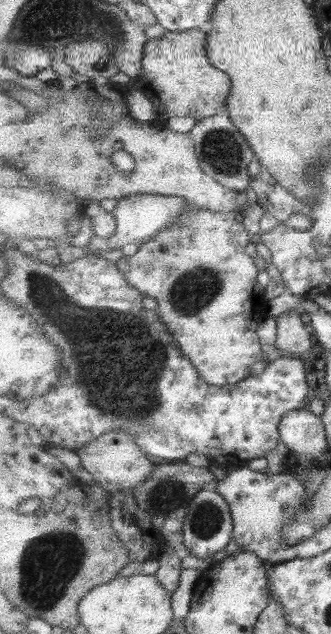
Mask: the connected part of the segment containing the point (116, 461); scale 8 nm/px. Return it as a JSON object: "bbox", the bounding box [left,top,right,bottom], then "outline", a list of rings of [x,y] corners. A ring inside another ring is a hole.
{"bbox":[75,431,156,493],"outline":[[[108,431],[75,452],[79,455],[83,468],[100,486],[112,493],[120,490],[134,490],[150,479],[156,467],[156,460],[142,451],[142,447],[136,443],[136,437],[124,431]]]}

